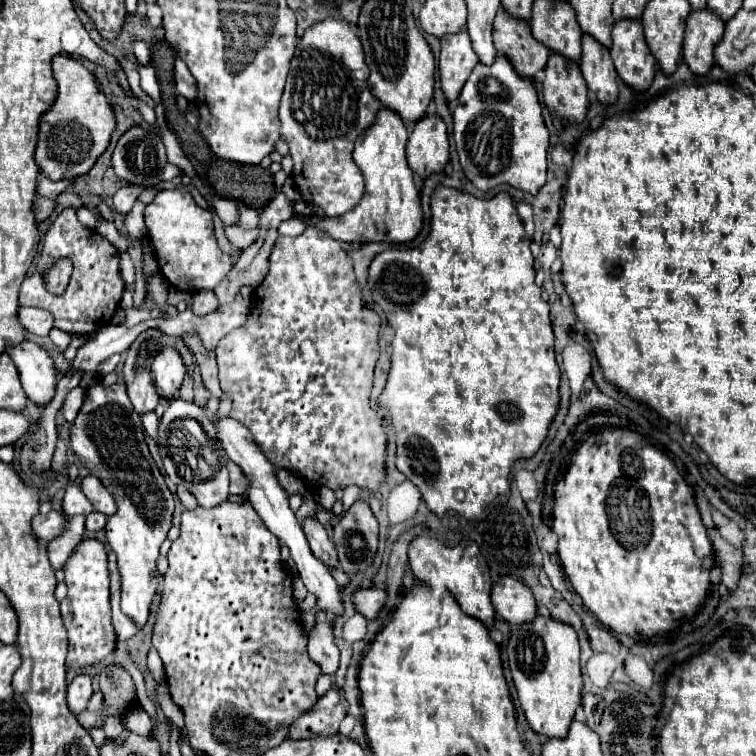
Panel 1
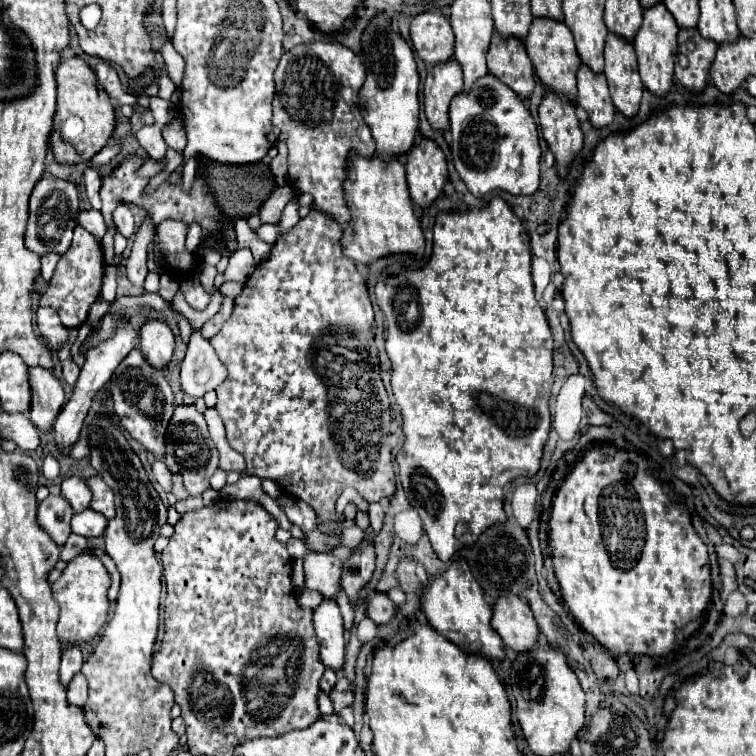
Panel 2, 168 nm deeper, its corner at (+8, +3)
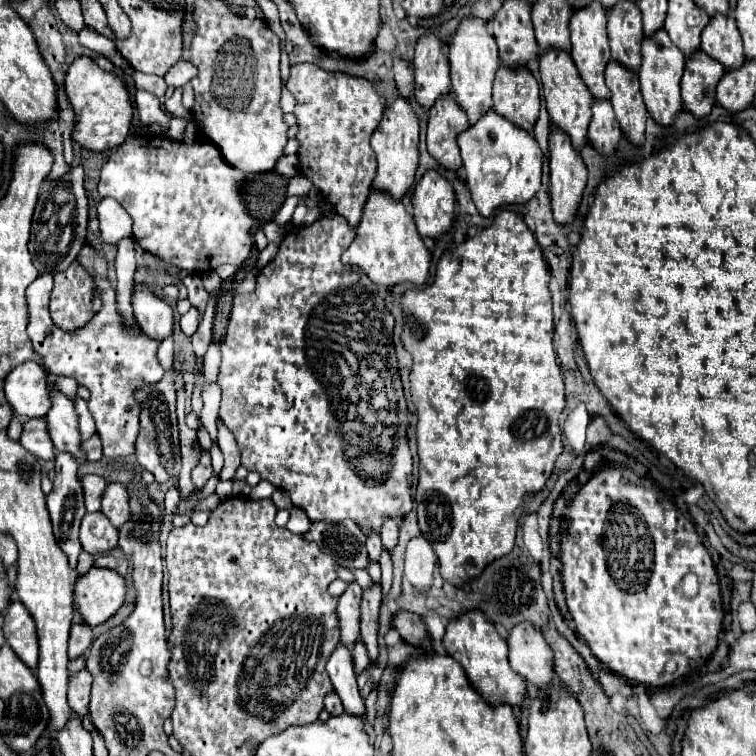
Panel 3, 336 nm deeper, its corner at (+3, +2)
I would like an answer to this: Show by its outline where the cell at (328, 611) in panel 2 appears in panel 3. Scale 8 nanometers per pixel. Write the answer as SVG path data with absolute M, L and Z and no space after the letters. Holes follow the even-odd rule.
M339 641L335 651L331 653L331 657L327 661L327 673L333 681L335 691L339 693L339 697L345 705L345 713L361 717L365 713L365 705L363 705L363 699L359 695L359 687L355 681L351 649L345 643Z

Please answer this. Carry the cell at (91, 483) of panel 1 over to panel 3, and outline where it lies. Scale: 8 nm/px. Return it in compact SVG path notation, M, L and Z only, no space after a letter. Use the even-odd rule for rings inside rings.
M121 483L107 485L101 501L101 511L115 527L121 527L129 519L129 493L125 485Z

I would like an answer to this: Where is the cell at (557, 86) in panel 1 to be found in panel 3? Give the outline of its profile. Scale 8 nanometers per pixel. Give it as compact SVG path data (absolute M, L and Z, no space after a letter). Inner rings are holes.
M551 129L549 151L553 215L557 223L569 223L587 185L587 167L581 153L573 149L569 135L561 129Z

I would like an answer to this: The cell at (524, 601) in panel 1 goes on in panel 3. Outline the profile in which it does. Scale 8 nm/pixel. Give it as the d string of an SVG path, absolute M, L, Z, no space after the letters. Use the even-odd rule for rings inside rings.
M517 623L509 631L507 645L513 671L531 681L535 687L549 685L553 677L553 651L537 627Z

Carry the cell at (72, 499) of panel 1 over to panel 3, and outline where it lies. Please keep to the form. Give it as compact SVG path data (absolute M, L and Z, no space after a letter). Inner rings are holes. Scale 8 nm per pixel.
M85 475L81 479L81 485L83 485L83 493L85 493L87 511L89 513L99 511L101 509L101 497L103 497L103 491L107 487L107 481L99 475Z

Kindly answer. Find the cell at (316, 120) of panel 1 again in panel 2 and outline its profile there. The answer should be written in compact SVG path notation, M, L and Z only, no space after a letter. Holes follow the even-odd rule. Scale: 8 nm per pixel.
M306 42L296 46L294 50L286 52L276 68L276 94L272 100L274 116L272 124L286 136L288 144L288 180L292 188L298 192L310 192L314 196L314 204L330 214L338 224L350 222L350 210L344 200L344 180L346 180L346 166L350 152L358 152L364 158L372 158L376 144L372 140L370 128L362 118L358 106L358 92L366 80L366 70L360 64L358 56L344 48L338 42Z

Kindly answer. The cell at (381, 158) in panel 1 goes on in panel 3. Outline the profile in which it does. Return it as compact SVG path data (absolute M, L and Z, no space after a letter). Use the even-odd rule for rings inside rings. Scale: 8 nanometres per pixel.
M371 189L363 209L363 219L357 227L357 235L343 253L341 261L345 265L361 269L373 283L385 285L389 289L403 281L423 285L429 277L431 255L421 235L417 233L417 225L413 225L413 217L405 209L403 201L393 199L391 193L385 193L381 189Z

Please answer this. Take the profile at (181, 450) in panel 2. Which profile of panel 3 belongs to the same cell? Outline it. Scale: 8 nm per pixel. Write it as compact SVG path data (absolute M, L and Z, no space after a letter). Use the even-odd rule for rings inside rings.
M201 451L201 457L195 465L195 469L191 471L191 479L193 479L193 485L195 489L201 489L205 485L205 481L211 477L213 473L213 465L211 465L211 455L207 451Z

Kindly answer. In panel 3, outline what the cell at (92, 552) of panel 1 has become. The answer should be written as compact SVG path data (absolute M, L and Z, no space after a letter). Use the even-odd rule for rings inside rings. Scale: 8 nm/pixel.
M91 567L75 581L73 603L85 625L95 627L107 621L125 601L125 579L113 569Z

